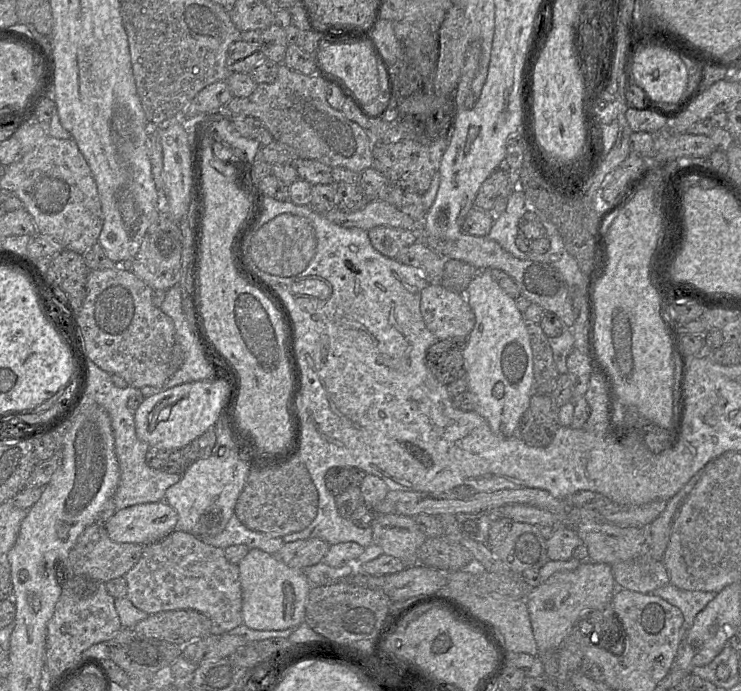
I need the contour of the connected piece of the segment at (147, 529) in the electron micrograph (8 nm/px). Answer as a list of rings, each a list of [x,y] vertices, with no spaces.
[[[163,500],[117,510],[104,527],[114,542],[145,546],[172,533],[177,521],[177,511]]]

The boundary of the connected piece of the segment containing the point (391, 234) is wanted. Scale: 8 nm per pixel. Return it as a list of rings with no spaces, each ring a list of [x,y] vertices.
[[[378,226],[368,230],[373,247],[382,255],[396,259],[405,247],[419,241],[419,232],[389,226]]]

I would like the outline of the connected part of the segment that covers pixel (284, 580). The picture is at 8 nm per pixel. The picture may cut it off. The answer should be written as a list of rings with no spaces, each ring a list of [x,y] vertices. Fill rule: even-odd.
[[[257,548],[249,549],[248,553],[237,564],[242,591],[242,622],[254,630],[285,630],[297,627],[304,621],[305,602],[310,591],[310,583],[302,569],[292,568]]]

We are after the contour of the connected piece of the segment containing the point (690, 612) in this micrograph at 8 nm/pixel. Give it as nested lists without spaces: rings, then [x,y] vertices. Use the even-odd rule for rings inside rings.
[[[670,583],[654,590],[651,594],[662,598],[681,611],[686,624],[684,634],[693,625],[696,615],[717,595],[715,592],[682,590]]]

